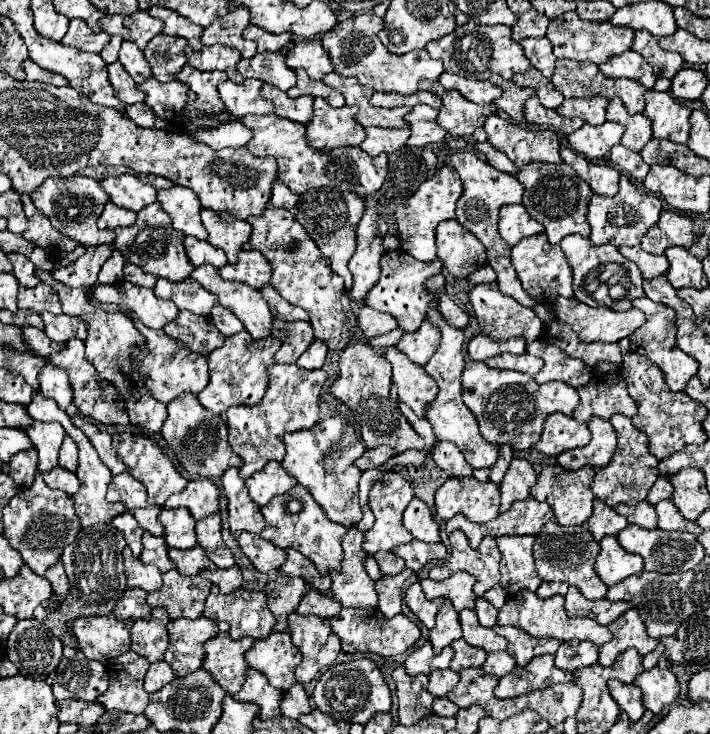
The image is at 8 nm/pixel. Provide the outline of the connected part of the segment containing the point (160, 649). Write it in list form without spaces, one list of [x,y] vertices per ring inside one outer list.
[[[154,608],[150,620],[136,620],[132,626],[130,650],[144,656],[148,662],[158,662],[164,658],[168,646],[168,612],[164,608]]]

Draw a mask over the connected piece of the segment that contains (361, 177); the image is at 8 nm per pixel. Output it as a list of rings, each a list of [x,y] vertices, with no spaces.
[[[248,114],[240,118],[240,122],[254,132],[254,138],[248,142],[248,150],[254,156],[274,156],[278,160],[276,180],[286,184],[296,194],[304,194],[310,188],[340,188],[356,192],[360,196],[368,196],[372,192],[378,192],[386,180],[388,174],[386,154],[372,158],[362,148],[356,146],[336,148],[332,152],[314,150],[306,144],[304,124],[280,118],[276,114],[266,114],[266,116]]]

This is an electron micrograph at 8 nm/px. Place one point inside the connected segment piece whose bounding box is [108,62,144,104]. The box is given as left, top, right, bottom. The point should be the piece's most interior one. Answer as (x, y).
(125, 88)

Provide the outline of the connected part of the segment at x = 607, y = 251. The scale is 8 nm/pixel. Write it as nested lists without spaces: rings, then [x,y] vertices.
[[[570,234],[560,242],[562,252],[566,254],[570,268],[572,268],[572,286],[574,286],[574,296],[588,304],[588,306],[606,306],[612,310],[630,310],[632,300],[642,298],[642,274],[638,266],[624,258],[616,246],[604,244],[604,246],[594,246],[590,238],[584,238],[580,234]]]

